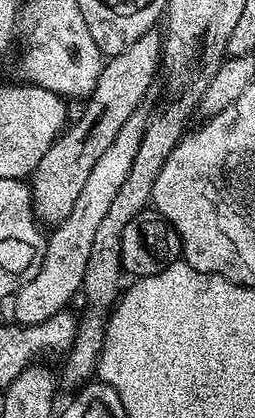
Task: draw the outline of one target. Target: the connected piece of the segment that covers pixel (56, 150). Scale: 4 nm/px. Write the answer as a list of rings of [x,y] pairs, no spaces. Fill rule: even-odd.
[[[157,29],[149,30],[144,32],[144,36],[140,36],[140,40],[136,40],[136,44],[132,44],[132,48],[127,48],[124,52],[119,54],[107,57],[105,59],[102,71],[100,72],[100,80],[96,80],[96,88],[91,92],[90,97],[85,99],[84,105],[86,106],[82,110],[82,115],[78,118],[78,123],[74,127],[71,125],[69,128],[66,128],[62,131],[58,138],[52,143],[51,147],[48,148],[48,152],[44,154],[44,158],[40,160],[38,165],[32,175],[32,193],[34,195],[34,217],[38,219],[39,223],[47,224],[57,224],[64,220],[64,216],[68,216],[68,212],[72,212],[73,206],[76,205],[76,200],[80,197],[80,192],[84,192],[84,184],[88,181],[88,176],[92,173],[92,168],[95,167],[96,162],[100,160],[100,156],[104,156],[104,150],[109,148],[112,144],[112,140],[116,140],[116,136],[120,133],[120,128],[124,128],[124,124],[128,124],[128,120],[132,117],[133,114],[139,113],[142,101],[146,98],[146,93],[150,90],[150,85],[154,82],[154,77],[157,76],[158,70],[160,74],[160,67],[162,66],[162,40],[163,35],[159,33]]]

